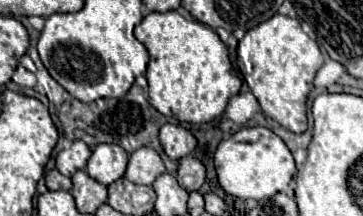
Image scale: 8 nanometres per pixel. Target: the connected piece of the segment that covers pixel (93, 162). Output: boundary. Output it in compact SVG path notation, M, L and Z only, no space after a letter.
M102 143L92 151L86 171L98 183L110 185L124 175L126 165L128 165L128 153L120 145Z

